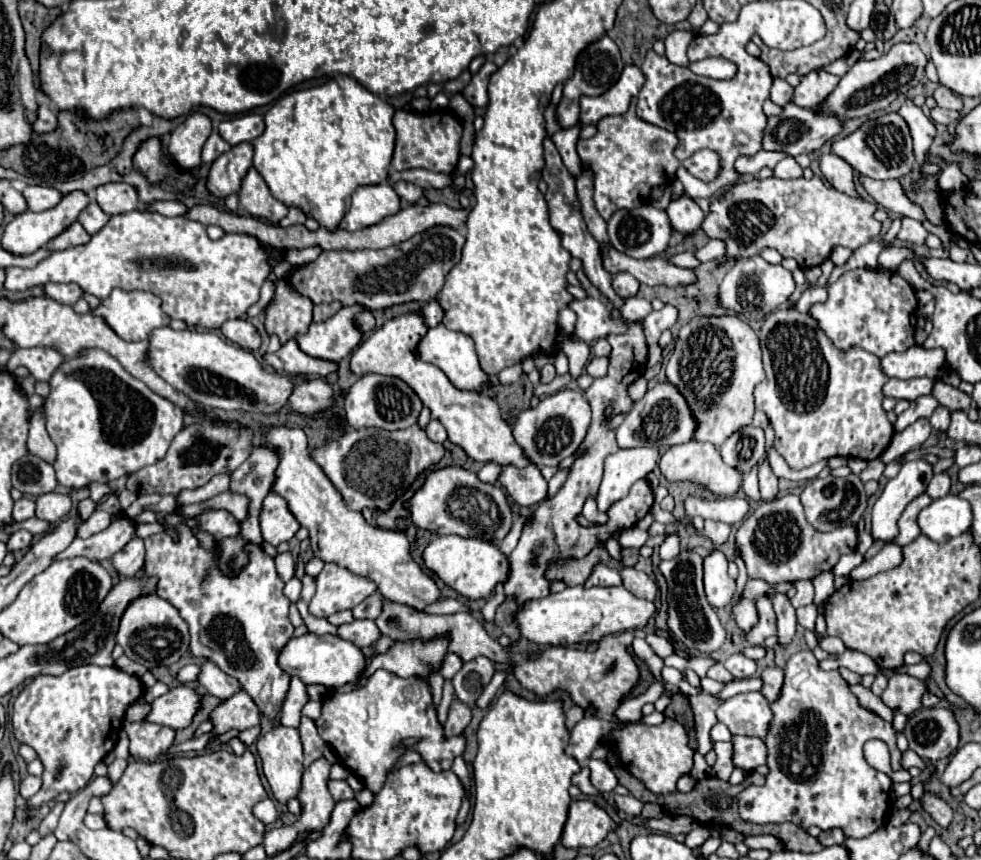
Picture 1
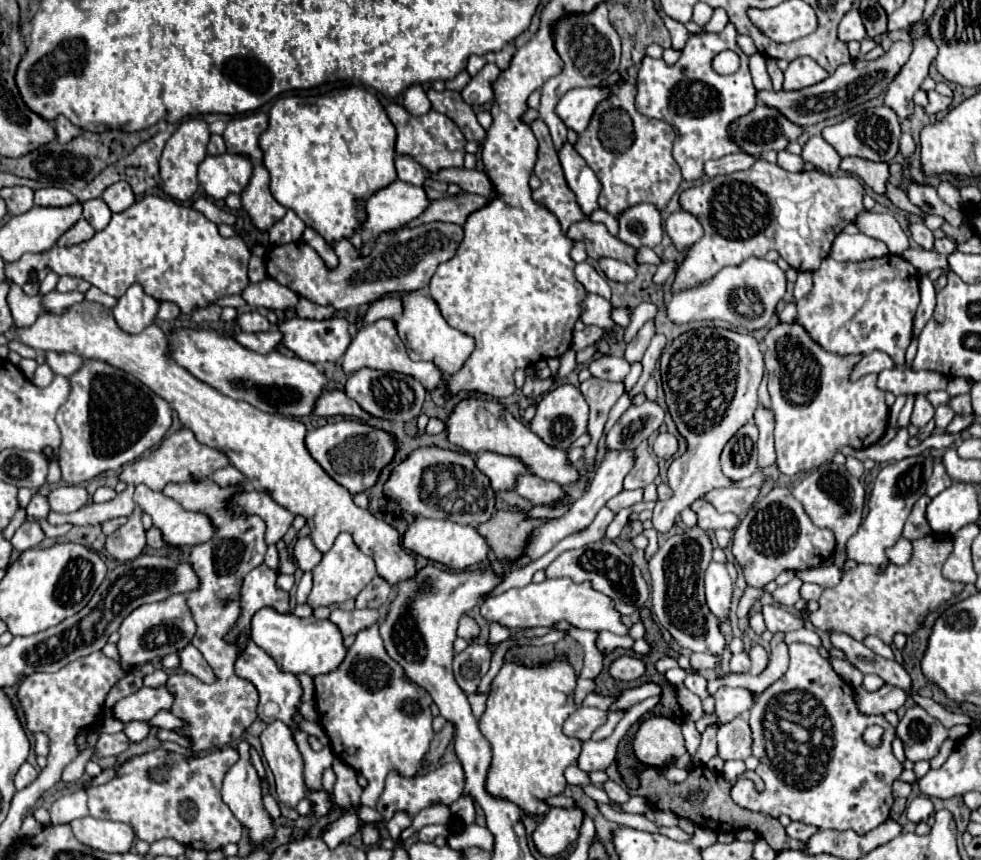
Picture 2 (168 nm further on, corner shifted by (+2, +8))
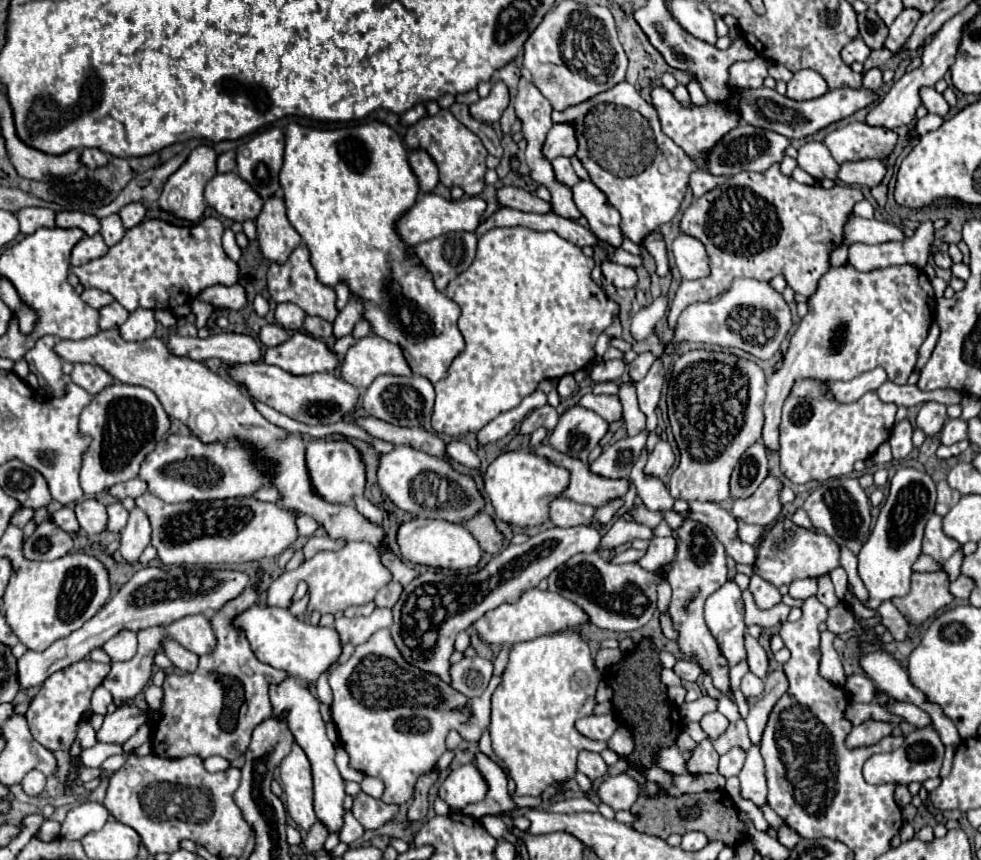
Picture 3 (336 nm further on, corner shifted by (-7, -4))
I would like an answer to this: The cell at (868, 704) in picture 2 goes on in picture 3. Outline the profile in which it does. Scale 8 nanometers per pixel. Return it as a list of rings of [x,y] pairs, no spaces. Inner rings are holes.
[[[867,719],[861,725],[851,729],[851,733],[847,737],[847,745],[849,747],[861,747],[861,745],[877,743],[881,737],[889,735],[895,727],[897,727],[897,723],[893,723],[893,721],[873,721],[873,719]]]

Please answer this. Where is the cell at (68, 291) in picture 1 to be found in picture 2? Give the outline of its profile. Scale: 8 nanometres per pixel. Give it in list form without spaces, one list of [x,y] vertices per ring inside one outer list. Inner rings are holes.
[[[60,277],[60,281],[58,281],[58,285],[56,285],[56,289],[58,291],[64,291],[64,293],[68,293],[68,291],[80,291],[80,293],[86,293],[88,289],[90,289],[92,285],[88,283],[88,281],[84,281],[84,279],[78,279],[78,277]]]

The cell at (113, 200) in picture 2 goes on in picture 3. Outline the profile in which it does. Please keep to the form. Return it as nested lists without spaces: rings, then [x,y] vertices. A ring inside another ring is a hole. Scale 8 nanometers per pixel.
[[[129,203],[119,211],[119,217],[123,219],[123,225],[127,229],[131,229],[131,227],[135,227],[135,225],[139,225],[143,221],[145,207],[141,203]]]

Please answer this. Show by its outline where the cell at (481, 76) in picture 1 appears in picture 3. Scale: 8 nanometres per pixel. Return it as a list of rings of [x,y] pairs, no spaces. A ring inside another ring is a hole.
[[[497,81],[489,93],[489,97],[479,99],[469,107],[469,113],[473,119],[479,119],[483,123],[495,123],[501,119],[501,113],[509,105],[509,91],[503,81]]]

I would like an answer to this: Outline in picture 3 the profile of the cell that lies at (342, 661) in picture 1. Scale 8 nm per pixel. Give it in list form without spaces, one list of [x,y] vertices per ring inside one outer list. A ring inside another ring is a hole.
[[[253,605],[235,619],[235,625],[245,631],[251,649],[259,661],[275,669],[287,671],[301,683],[315,683],[321,677],[321,673],[327,673],[329,667],[337,663],[337,659],[341,657],[343,645],[335,627],[313,627],[305,621],[299,621],[287,609],[281,607],[261,609],[259,605]]]

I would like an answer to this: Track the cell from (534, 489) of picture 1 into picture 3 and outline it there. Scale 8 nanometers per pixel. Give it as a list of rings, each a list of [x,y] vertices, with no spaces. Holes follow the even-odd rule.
[[[557,497],[549,505],[549,519],[557,527],[575,527],[575,525],[591,523],[593,511],[595,509],[591,505],[581,505],[581,503],[575,503],[571,499]]]

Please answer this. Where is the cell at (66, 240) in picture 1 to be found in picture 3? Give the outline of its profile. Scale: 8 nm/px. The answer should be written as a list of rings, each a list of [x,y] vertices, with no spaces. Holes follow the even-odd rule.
[[[97,233],[93,237],[83,237],[71,251],[71,265],[83,265],[91,259],[103,257],[107,253],[107,245],[103,241],[103,237]]]

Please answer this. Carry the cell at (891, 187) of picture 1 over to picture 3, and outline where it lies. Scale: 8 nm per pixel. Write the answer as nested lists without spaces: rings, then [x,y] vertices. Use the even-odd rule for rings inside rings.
[[[863,159],[855,163],[843,163],[839,169],[839,181],[847,185],[865,185],[865,187],[877,187],[881,185],[883,177],[887,173],[885,163],[875,159]]]

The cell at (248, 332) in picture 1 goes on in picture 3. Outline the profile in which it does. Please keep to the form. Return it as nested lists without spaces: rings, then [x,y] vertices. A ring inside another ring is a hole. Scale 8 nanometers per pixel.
[[[265,325],[259,331],[259,339],[265,347],[275,347],[275,345],[287,341],[287,337],[289,337],[289,333],[281,325]]]

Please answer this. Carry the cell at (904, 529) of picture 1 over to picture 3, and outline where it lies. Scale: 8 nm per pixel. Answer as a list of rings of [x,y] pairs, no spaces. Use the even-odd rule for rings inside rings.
[[[931,515],[931,519],[925,525],[925,537],[923,537],[923,553],[931,555],[933,559],[937,559],[939,563],[945,563],[961,545],[947,537],[941,531],[941,517],[939,515]]]

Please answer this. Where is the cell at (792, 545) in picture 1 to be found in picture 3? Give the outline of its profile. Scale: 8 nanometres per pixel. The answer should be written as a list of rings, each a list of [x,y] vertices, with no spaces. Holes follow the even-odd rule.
[[[791,515],[777,519],[763,535],[763,539],[757,545],[757,559],[753,563],[755,575],[763,577],[767,583],[781,587],[789,585],[795,579],[807,579],[807,577],[823,577],[831,573],[835,567],[839,567],[839,545],[827,537],[825,533],[815,533],[811,529],[799,527],[793,523]]]

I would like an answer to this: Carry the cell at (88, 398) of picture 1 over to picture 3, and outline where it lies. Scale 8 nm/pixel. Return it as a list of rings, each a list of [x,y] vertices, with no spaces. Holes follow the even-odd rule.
[[[113,383],[105,387],[105,391],[93,395],[91,403],[81,411],[79,417],[79,433],[91,437],[91,445],[83,453],[81,467],[83,493],[93,497],[103,489],[137,477],[141,463],[167,435],[169,425],[169,415],[165,413],[161,401],[145,387]]]

